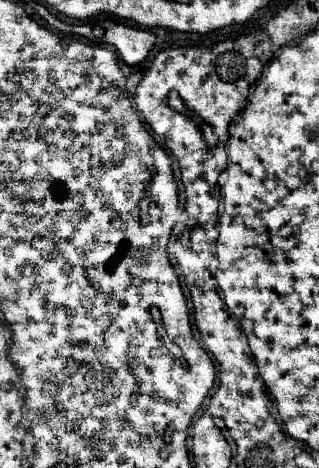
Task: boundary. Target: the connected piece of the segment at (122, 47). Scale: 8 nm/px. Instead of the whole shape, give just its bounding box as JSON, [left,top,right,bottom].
[103,22,155,66]

